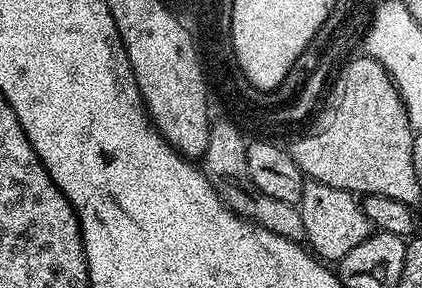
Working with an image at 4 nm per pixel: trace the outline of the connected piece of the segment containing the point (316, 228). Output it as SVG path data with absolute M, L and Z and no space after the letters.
M306 179L302 183L299 207L303 218L304 239L309 240L308 247L325 262L340 262L374 231L373 223L367 214L363 214L361 200L354 193L327 186L318 180Z

